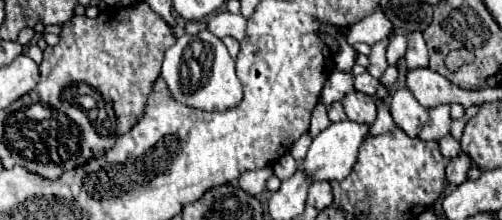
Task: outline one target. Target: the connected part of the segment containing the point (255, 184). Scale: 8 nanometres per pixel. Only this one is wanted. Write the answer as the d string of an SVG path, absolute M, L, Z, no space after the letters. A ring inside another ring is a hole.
M263 168L263 170L255 170L253 174L255 174L253 178L251 178L249 174L245 174L247 178L241 178L241 180L239 180L239 186L241 186L247 194L257 196L257 194L263 190L267 178L273 174L273 170L271 170L271 168Z

